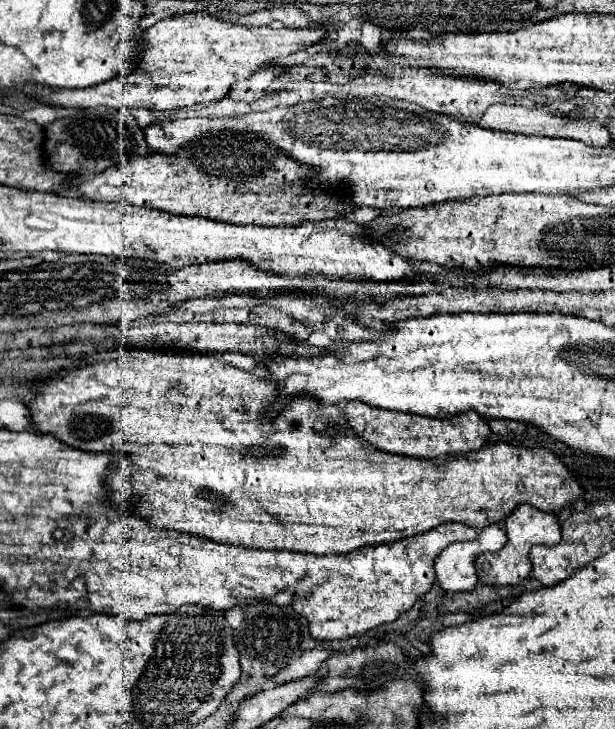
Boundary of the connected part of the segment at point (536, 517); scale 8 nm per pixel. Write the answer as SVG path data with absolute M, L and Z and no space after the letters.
M520 505L516 507L510 517L506 519L506 533L508 533L508 541L504 545L504 549L496 551L496 553L482 553L476 559L476 575L478 581L490 587L506 587L506 585L518 585L522 583L530 571L530 547L532 545L546 545L552 547L556 543L560 543L560 523L558 517L552 513L544 513L532 505Z

